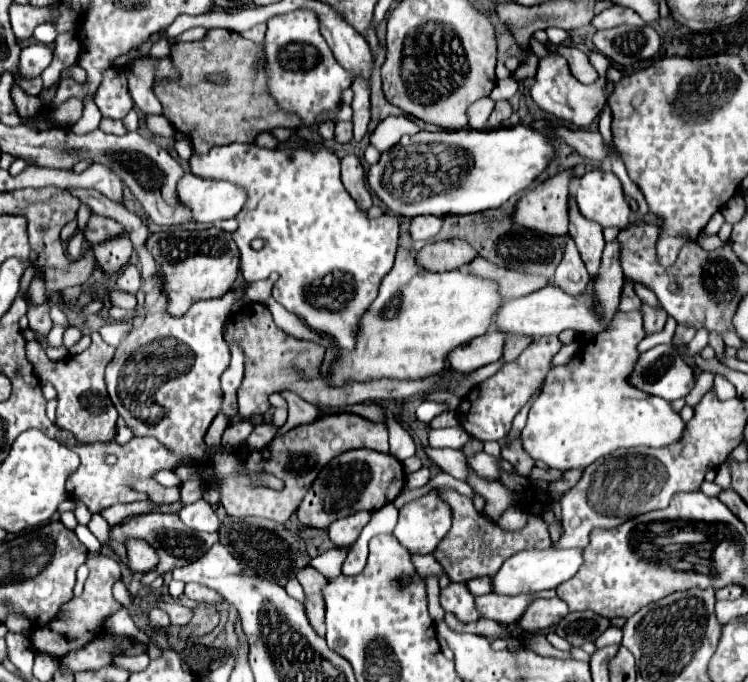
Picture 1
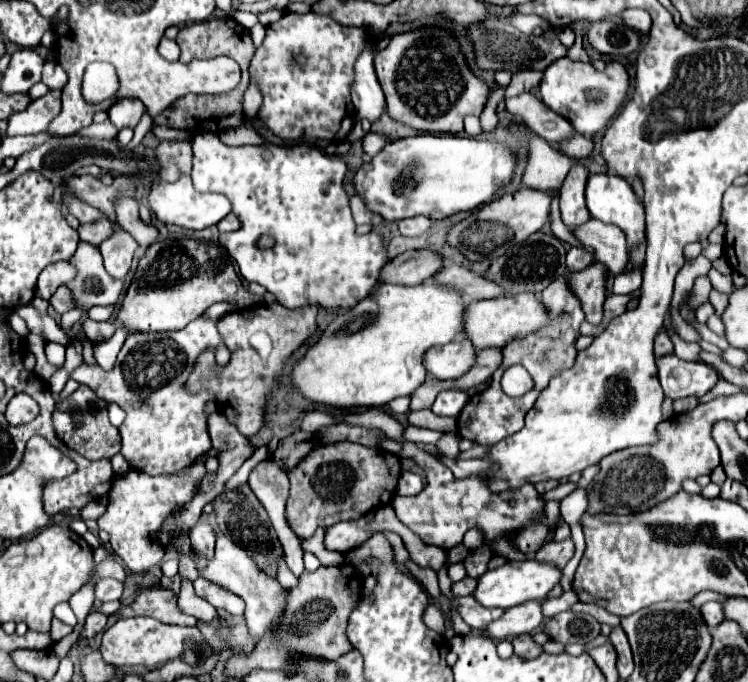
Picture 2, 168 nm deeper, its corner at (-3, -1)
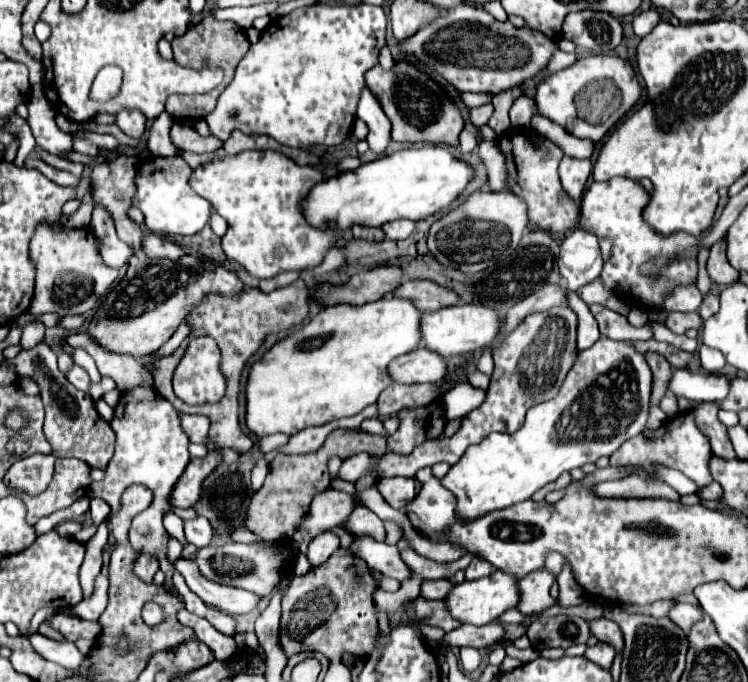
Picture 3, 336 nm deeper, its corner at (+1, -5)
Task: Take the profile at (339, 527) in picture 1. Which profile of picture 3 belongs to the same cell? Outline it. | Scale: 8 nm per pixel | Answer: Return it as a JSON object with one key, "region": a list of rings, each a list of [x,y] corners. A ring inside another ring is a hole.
{"region":[[[326,531],[326,533],[316,535],[316,537],[310,541],[310,545],[308,545],[308,549],[306,549],[306,557],[308,557],[308,561],[310,561],[312,567],[318,567],[318,565],[322,565],[324,561],[328,561],[328,557],[330,557],[338,547],[340,547],[338,535]]]}

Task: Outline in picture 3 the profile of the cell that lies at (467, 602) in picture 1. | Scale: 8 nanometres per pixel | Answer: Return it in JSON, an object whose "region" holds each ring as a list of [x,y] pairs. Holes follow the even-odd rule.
{"region":[[[354,537],[350,551],[364,559],[366,565],[378,573],[382,573],[384,577],[394,577],[398,581],[404,581],[406,577],[410,577],[410,571],[406,567],[406,563],[400,559],[400,553],[396,547],[390,547],[386,543],[378,543],[372,537]]]}

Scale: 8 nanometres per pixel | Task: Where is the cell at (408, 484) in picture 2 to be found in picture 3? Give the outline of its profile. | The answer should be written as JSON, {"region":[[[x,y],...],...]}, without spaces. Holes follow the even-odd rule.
{"region":[[[390,477],[378,479],[378,489],[388,505],[394,509],[404,509],[416,495],[416,483],[410,477]]]}

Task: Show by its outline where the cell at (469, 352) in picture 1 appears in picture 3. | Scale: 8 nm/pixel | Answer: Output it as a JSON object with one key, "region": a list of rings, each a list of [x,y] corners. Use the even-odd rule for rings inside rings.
{"region":[[[418,347],[408,355],[396,357],[388,365],[388,375],[394,383],[400,383],[400,385],[438,383],[446,375],[446,361],[440,355],[424,347]]]}

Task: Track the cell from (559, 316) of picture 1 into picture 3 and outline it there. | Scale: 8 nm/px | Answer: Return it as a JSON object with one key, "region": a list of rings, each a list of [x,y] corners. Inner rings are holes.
{"region":[[[460,303],[460,305],[432,311],[432,313],[422,313],[422,317],[420,317],[422,345],[426,349],[438,353],[442,359],[480,351],[480,349],[492,345],[498,339],[498,333],[500,333],[500,315],[492,309],[484,309],[482,305]]]}

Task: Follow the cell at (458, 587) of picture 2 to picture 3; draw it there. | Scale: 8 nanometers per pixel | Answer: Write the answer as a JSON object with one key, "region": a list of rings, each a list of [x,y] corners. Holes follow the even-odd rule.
{"region":[[[434,579],[434,581],[424,581],[420,597],[424,599],[444,599],[448,591],[452,589],[452,583],[448,579]]]}

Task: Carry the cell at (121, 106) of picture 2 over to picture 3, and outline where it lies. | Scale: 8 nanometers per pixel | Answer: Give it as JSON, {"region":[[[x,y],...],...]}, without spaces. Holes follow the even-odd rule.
{"region":[[[124,109],[116,115],[116,125],[128,135],[140,139],[146,131],[146,117],[136,109]]]}

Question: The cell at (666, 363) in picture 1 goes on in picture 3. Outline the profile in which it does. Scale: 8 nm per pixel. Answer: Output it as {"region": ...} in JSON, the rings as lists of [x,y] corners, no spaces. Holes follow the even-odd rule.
{"region":[[[678,369],[670,381],[670,391],[676,397],[686,397],[690,401],[722,401],[730,391],[730,379],[718,373],[692,373],[688,369]]]}

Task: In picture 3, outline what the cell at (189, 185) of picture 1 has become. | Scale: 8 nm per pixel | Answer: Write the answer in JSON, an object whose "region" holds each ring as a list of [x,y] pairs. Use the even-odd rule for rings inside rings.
{"region":[[[150,157],[138,165],[132,205],[146,217],[146,229],[158,235],[194,235],[210,219],[210,203],[190,189],[192,168],[180,157]]]}

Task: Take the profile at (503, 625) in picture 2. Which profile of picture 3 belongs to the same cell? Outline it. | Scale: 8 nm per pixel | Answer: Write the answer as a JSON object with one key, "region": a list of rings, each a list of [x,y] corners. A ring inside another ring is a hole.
{"region":[[[488,623],[482,627],[476,625],[460,625],[444,635],[442,643],[446,647],[474,647],[474,649],[488,649],[494,643],[502,641],[504,629],[500,623]]]}

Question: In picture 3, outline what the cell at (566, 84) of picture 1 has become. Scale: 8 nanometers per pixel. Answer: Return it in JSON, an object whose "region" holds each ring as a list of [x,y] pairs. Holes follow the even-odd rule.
{"region":[[[590,55],[540,83],[534,100],[540,115],[558,123],[574,137],[598,143],[636,105],[640,97],[642,87],[634,67],[628,61],[616,55]]]}

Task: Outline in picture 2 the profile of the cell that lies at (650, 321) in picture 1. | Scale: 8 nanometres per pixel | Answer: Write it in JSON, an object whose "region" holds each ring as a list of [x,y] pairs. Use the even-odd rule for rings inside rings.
{"region":[[[662,327],[662,329],[658,331],[658,335],[654,337],[654,353],[656,353],[656,357],[660,357],[660,355],[664,355],[664,353],[672,353],[672,351],[674,351],[672,339],[668,337],[666,329]]]}

